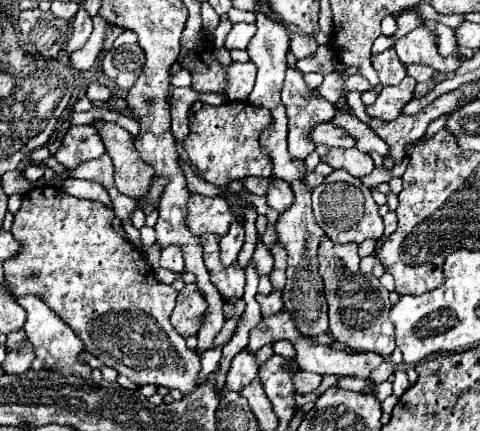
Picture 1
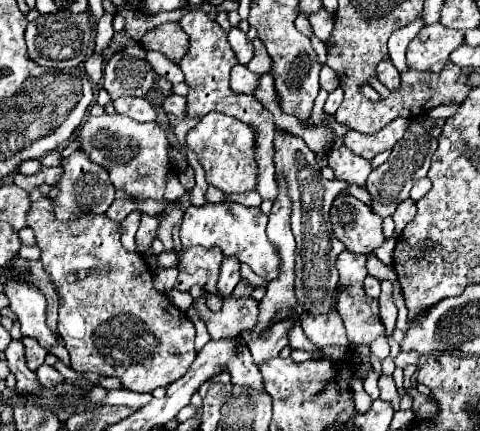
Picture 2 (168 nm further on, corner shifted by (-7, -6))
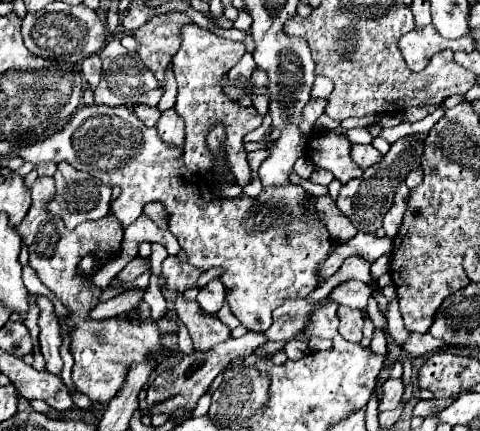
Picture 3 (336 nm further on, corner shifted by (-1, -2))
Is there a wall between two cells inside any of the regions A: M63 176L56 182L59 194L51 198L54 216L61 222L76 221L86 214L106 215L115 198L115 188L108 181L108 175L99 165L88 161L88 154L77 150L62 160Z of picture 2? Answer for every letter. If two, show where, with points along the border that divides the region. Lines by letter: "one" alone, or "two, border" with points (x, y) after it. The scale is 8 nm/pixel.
A: one

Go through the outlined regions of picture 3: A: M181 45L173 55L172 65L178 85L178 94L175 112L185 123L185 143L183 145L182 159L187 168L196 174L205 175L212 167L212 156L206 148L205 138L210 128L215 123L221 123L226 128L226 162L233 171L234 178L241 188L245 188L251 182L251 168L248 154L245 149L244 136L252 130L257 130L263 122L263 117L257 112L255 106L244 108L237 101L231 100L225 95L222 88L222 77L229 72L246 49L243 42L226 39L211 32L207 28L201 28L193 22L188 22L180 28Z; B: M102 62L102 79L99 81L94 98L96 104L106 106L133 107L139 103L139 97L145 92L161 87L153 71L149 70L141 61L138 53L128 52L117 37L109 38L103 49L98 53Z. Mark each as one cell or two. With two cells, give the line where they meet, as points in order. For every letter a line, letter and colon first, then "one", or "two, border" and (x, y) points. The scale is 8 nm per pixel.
A: one
B: one

